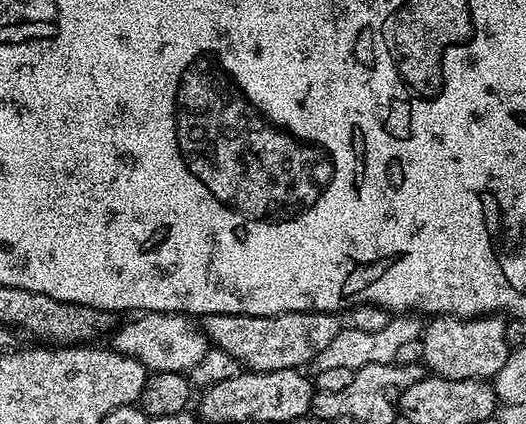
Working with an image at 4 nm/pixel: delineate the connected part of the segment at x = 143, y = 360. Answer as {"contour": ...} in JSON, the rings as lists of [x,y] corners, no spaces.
{"contour":[[[144,313],[135,316],[132,322],[118,327],[110,335],[110,349],[119,353],[120,359],[132,358],[142,364],[149,372],[190,372],[194,365],[208,354],[207,335],[198,325],[195,326],[185,314]]]}

